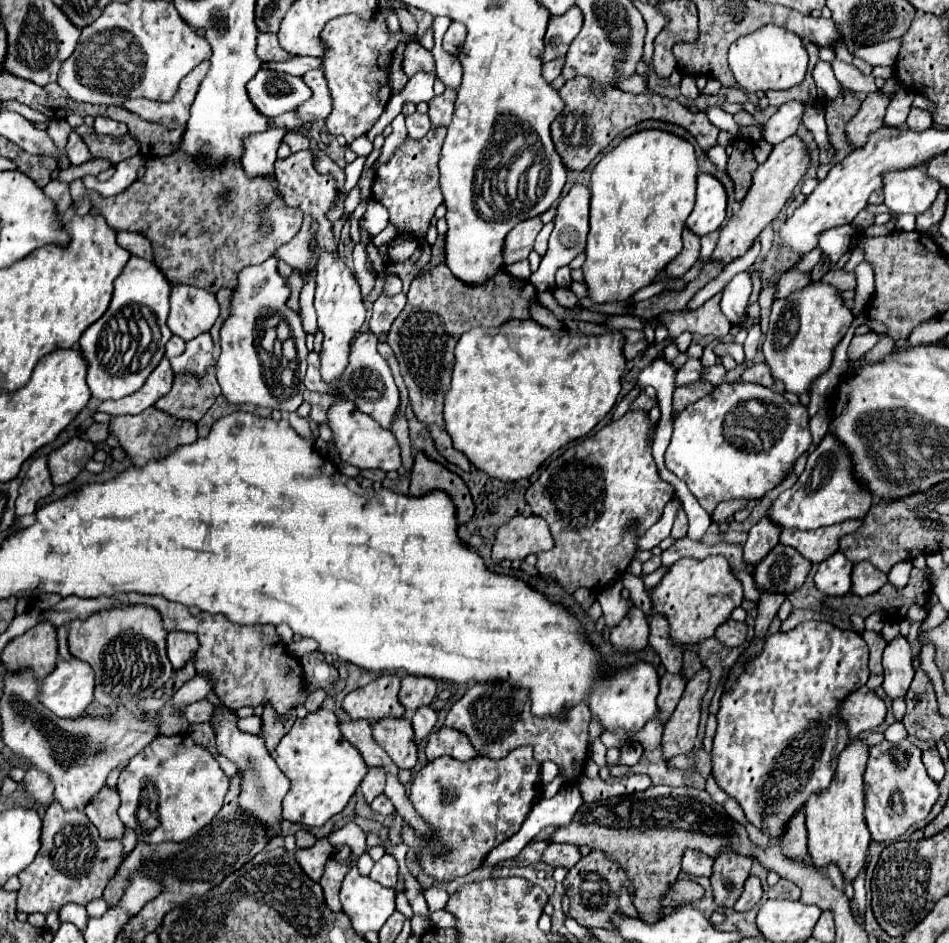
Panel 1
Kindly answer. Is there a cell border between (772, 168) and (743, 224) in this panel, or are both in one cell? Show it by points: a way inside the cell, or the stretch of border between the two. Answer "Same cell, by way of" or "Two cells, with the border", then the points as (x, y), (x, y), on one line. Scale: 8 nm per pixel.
Same cell, by way of (768, 187)

